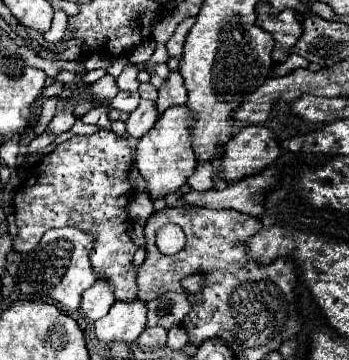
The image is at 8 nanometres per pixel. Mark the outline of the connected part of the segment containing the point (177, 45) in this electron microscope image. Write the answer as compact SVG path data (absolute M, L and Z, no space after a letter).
M185 17L185 19L177 25L173 37L165 43L169 57L181 59L181 55L183 55L183 43L185 43L185 37L187 37L187 33L189 33L189 29L191 29L193 23L195 23L195 17Z

